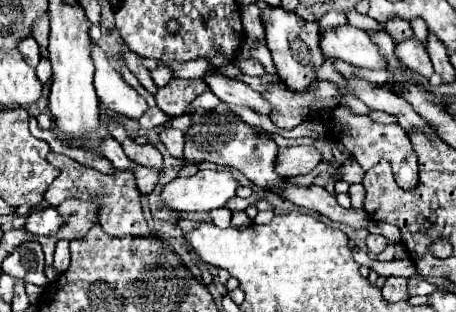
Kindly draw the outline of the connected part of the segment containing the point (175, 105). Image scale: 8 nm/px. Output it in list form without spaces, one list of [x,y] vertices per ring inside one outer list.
[[[172,78],[166,86],[156,90],[156,104],[160,110],[164,110],[168,116],[182,116],[186,114],[190,102],[208,90],[208,84],[204,80],[184,80],[184,78]]]

